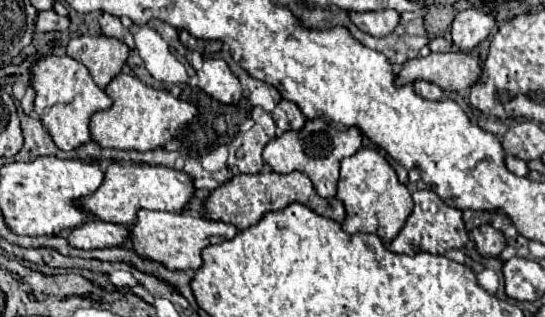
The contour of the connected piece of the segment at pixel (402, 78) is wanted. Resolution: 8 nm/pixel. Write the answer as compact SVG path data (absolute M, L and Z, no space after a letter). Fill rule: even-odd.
M449 51L407 61L397 75L397 85L425 79L437 83L445 91L463 91L479 83L481 77L483 59L475 51Z

